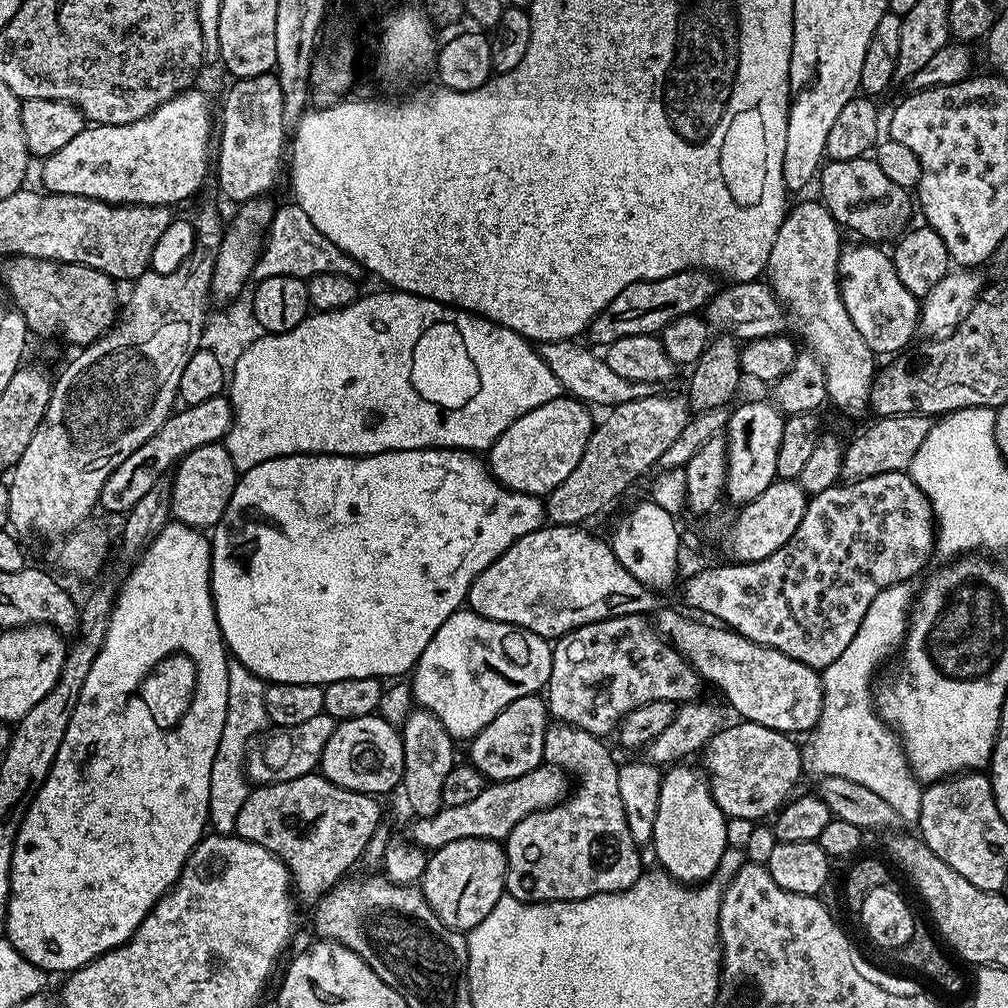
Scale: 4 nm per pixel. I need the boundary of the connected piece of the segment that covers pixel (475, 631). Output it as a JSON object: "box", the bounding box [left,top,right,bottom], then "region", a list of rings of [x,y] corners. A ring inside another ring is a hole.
{"box":[410,610,553,742],"region":[[[461,610],[450,614],[442,626],[430,638],[430,646],[422,650],[415,668],[410,673],[412,699],[427,712],[433,712],[446,726],[446,730],[457,741],[467,742],[494,719],[514,698],[535,696],[543,693],[548,687],[552,669],[553,645],[543,636],[534,634],[525,628],[516,628],[506,622],[491,620],[471,610]]]}

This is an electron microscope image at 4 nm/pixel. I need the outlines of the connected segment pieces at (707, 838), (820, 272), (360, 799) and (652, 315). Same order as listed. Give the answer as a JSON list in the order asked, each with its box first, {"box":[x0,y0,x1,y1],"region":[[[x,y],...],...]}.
[{"box":[650,762,730,886],"region":[[[681,762],[669,767],[661,775],[658,818],[654,818],[650,848],[656,851],[656,860],[660,863],[657,865],[663,871],[682,884],[696,886],[713,879],[719,873],[724,852],[730,847],[730,820],[712,797],[707,775],[699,767],[691,768],[690,765]]]},{"box":[765,201,876,416],"region":[[[821,201],[793,205],[779,227],[767,259],[765,275],[775,295],[786,305],[787,311],[794,314],[807,349],[822,362],[826,370],[829,401],[850,416],[860,416],[867,413],[871,403],[876,354],[855,329],[841,300],[840,235],[839,224]]]},{"box":[235,774,382,902],"region":[[[319,774],[277,784],[262,784],[253,787],[246,802],[242,802],[235,835],[270,850],[270,854],[274,854],[288,868],[295,895],[299,899],[301,896],[304,900],[315,902],[357,867],[360,855],[382,819],[380,804],[376,800],[379,799],[375,795],[346,790]]]},{"box":[586,270,718,346],"region":[[[689,270],[678,274],[670,274],[666,278],[658,278],[657,280],[634,282],[630,286],[626,286],[626,290],[622,290],[622,294],[618,294],[618,298],[614,298],[614,302],[610,302],[610,306],[603,308],[592,319],[592,323],[586,329],[586,336],[593,340],[593,342],[591,341],[593,345],[607,346],[618,342],[618,338],[630,338],[638,334],[646,334],[647,336],[658,334],[670,322],[674,322],[674,318],[699,313],[707,304],[708,299],[718,291],[718,284],[715,284],[715,282],[717,283],[713,273],[703,270]]]}]

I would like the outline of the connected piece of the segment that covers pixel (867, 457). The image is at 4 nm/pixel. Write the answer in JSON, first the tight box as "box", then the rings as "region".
{"box":[840,411,934,481],"region":[[[915,411],[902,412],[899,416],[882,416],[875,422],[877,424],[870,425],[861,436],[847,441],[840,467],[840,476],[845,481],[911,469],[914,454],[918,454],[918,446],[922,446],[926,434],[930,434],[934,420],[927,414]]]}

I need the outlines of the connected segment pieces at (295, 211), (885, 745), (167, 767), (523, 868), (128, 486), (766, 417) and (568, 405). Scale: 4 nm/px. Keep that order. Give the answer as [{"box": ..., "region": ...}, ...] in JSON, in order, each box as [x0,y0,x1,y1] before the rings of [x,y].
[{"box":[254,202,362,281],"region":[[[288,202],[275,209],[272,213],[272,225],[268,228],[268,234],[264,237],[264,247],[260,250],[260,256],[256,260],[254,273],[257,281],[265,280],[271,276],[298,276],[307,278],[314,274],[346,274],[346,278],[359,281],[362,269],[359,262],[347,256],[330,238],[326,238],[306,218],[306,210],[302,210],[295,202]]]},{"box":[800,582,922,826],"region":[[[905,582],[903,584],[891,584],[874,602],[870,602],[870,610],[866,610],[866,618],[862,618],[862,626],[858,626],[858,634],[854,634],[850,646],[838,654],[830,666],[822,669],[824,681],[824,702],[822,714],[818,722],[812,727],[811,732],[803,737],[800,744],[800,767],[805,773],[808,772],[815,778],[833,776],[834,778],[850,778],[850,782],[859,782],[862,786],[874,790],[874,794],[886,798],[890,806],[894,806],[897,817],[912,826],[919,825],[920,811],[922,810],[922,784],[916,779],[911,766],[908,764],[908,755],[904,752],[899,736],[880,717],[876,710],[874,699],[874,683],[872,679],[876,676],[876,667],[883,662],[887,656],[895,657],[898,649],[904,643],[904,636],[908,632],[908,617],[914,603],[913,585]]]},{"box":[2,522,230,974],"region":[[[170,522],[148,543],[129,568],[132,569],[128,577],[124,584],[122,580],[116,593],[102,650],[98,650],[94,666],[90,666],[90,674],[86,674],[86,682],[82,682],[74,714],[70,714],[70,726],[66,726],[66,735],[62,737],[62,746],[58,746],[58,754],[54,754],[46,782],[42,782],[38,794],[30,802],[14,842],[8,909],[2,928],[8,931],[5,932],[6,939],[14,946],[14,950],[18,950],[18,954],[22,954],[22,958],[26,958],[26,962],[34,962],[34,966],[49,974],[77,972],[94,958],[125,944],[136,933],[146,914],[150,914],[156,903],[178,882],[186,866],[186,858],[190,858],[209,827],[210,770],[214,766],[214,754],[218,754],[218,738],[222,738],[222,726],[226,726],[230,659],[224,636],[216,621],[216,608],[212,604],[212,545],[201,529]]]},{"box":[504,722,642,904],"region":[[[559,722],[549,723],[546,730],[546,738],[544,739],[544,758],[547,763],[558,766],[561,770],[568,773],[569,777],[576,778],[580,776],[580,785],[571,789],[570,795],[561,800],[560,803],[547,808],[541,812],[530,814],[530,818],[522,818],[522,822],[518,822],[518,826],[514,826],[514,830],[508,836],[506,841],[506,851],[508,853],[508,869],[506,870],[506,878],[504,879],[504,887],[507,895],[523,900],[529,904],[543,904],[546,900],[581,900],[582,898],[590,898],[597,896],[603,892],[621,892],[630,886],[634,886],[634,882],[642,874],[640,868],[640,852],[641,849],[634,842],[634,838],[630,834],[630,826],[626,826],[626,810],[622,810],[622,798],[618,794],[618,760],[612,757],[610,749],[604,745],[605,741],[601,737],[590,734],[586,730],[576,727],[574,724],[562,724]]]},{"box":[100,394,232,514],"region":[[[224,394],[181,409],[181,412],[180,409],[173,411],[168,421],[153,436],[146,438],[146,442],[142,442],[142,446],[138,446],[138,450],[134,450],[134,454],[126,458],[126,462],[120,463],[118,470],[114,470],[110,478],[106,478],[100,491],[101,509],[127,514],[150,491],[150,486],[165,479],[166,474],[171,473],[186,454],[190,454],[198,446],[221,443],[232,425],[232,401]]]},{"box":[724,400,786,506],"region":[[[748,400],[736,409],[733,407],[728,417],[728,469],[724,479],[724,496],[732,499],[736,506],[756,500],[766,486],[778,479],[778,445],[782,443],[782,426],[786,417],[775,403],[765,400]]]},{"box":[488,394,594,497],"region":[[[558,394],[550,402],[538,406],[538,410],[522,414],[522,418],[509,426],[488,449],[488,471],[499,484],[505,484],[510,490],[547,497],[582,459],[594,427],[594,420],[588,412],[591,412],[589,405],[584,401]]]}]

